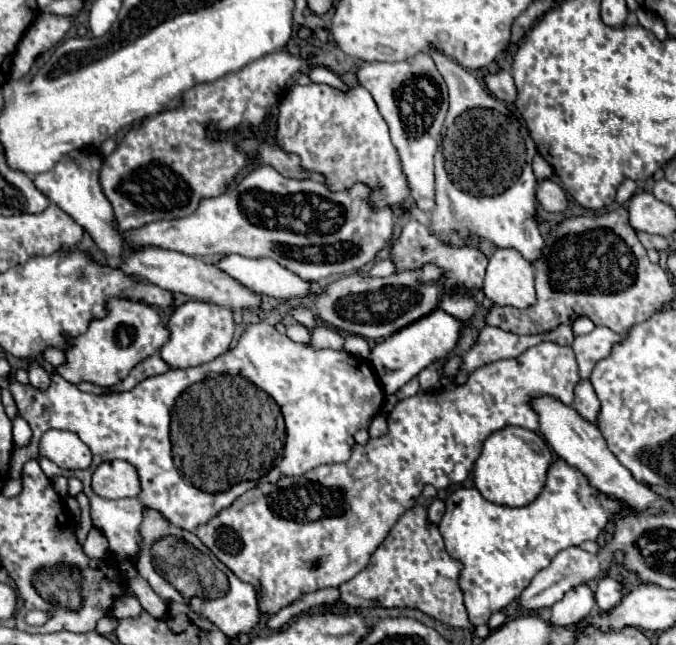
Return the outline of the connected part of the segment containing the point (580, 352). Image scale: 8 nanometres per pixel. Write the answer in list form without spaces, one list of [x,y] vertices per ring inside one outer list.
[[[596,327],[592,333],[588,335],[580,335],[574,339],[572,349],[576,353],[578,359],[578,367],[580,367],[580,377],[588,379],[594,365],[608,357],[612,353],[612,347],[620,341],[626,339],[628,333],[616,333],[608,327]]]

